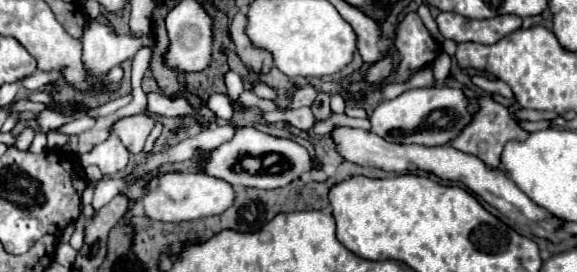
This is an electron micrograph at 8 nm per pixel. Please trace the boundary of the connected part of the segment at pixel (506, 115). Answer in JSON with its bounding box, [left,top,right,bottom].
[453,96,529,168]

